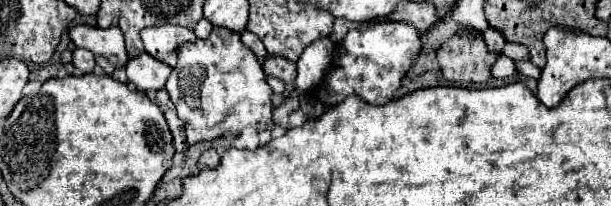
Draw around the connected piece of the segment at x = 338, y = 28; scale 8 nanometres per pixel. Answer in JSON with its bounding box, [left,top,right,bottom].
[329,19,351,43]

